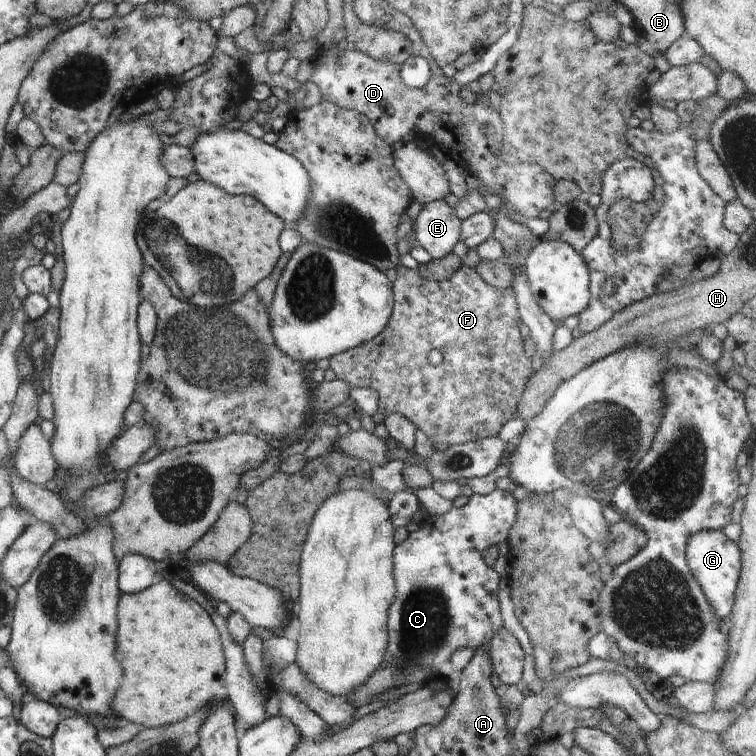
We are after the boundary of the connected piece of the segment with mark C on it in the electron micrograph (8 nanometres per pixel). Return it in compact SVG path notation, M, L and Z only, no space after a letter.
M494 489L488 494L474 494L469 497L468 503L461 508L451 507L449 512L441 515L427 515L427 517L420 523L420 528L411 532L402 542L396 545L393 552L393 574L396 586L396 598L392 602L388 613L388 644L383 656L385 662L395 666L400 666L402 670L416 670L416 668L424 668L430 670L432 675L439 675L438 668L440 664L444 664L446 660L454 654L454 651L460 648L474 648L478 649L484 644L488 644L491 638L503 627L502 616L500 615L500 604L498 602L498 588L500 588L500 577L498 573L489 567L482 558L484 549L492 545L502 544L508 541L508 536L512 525L514 524L517 516L516 510L517 500L512 497L509 491Z

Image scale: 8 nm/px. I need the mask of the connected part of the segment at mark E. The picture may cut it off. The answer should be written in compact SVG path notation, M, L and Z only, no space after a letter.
M434 201L423 205L417 219L414 229L416 233L415 240L433 259L438 259L452 253L452 248L460 240L461 220L454 214L454 209L446 201Z

